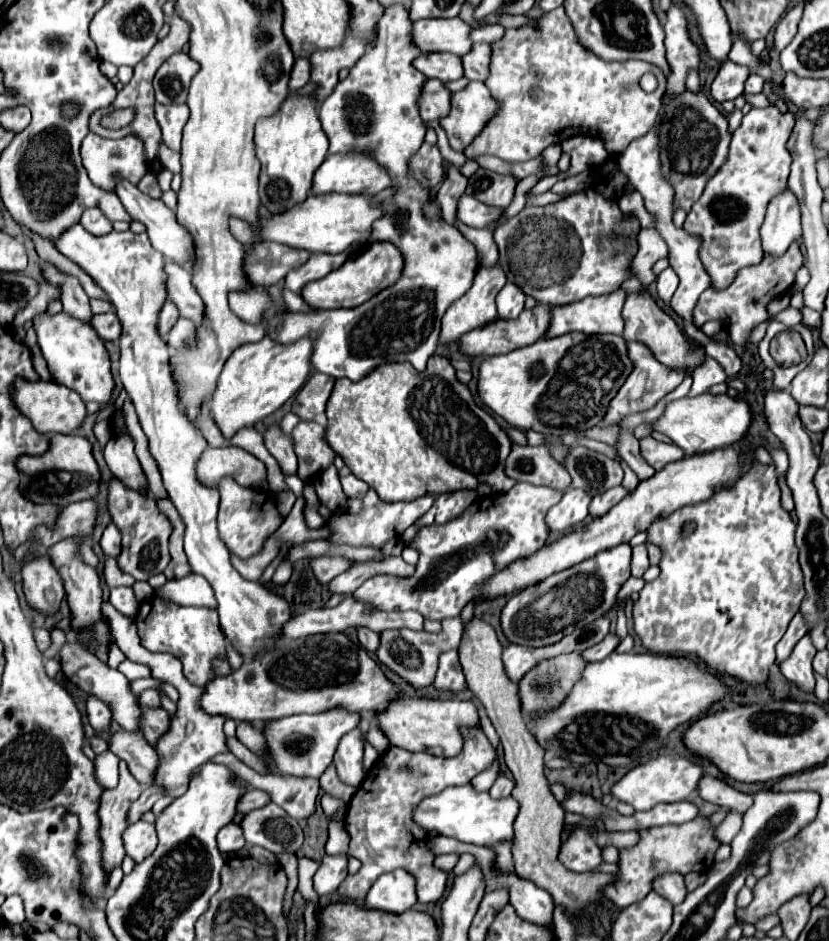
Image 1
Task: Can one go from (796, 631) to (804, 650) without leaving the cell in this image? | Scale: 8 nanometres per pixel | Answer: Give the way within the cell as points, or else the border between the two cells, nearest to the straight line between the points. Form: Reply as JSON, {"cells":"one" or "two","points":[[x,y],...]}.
{"cells":"two","points":[[779,664],[789,657],[795,644],[809,633]]}

